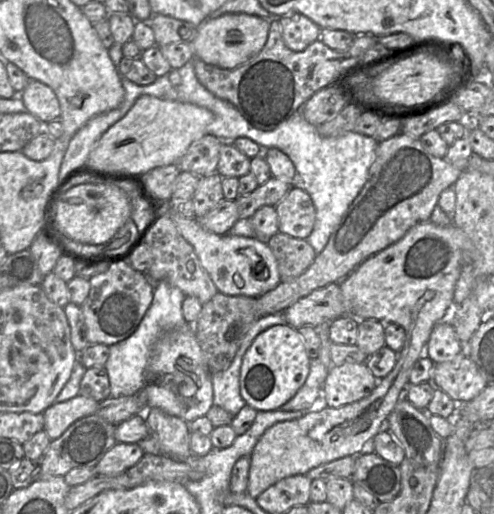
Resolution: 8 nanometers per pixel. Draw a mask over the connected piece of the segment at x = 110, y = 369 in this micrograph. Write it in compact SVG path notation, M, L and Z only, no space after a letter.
M168 281L155 283L152 303L136 330L126 339L109 346L110 353L105 368L110 382L110 397L130 396L145 385L145 369L154 344L164 335L179 329L193 328L185 321L182 303L186 296Z

